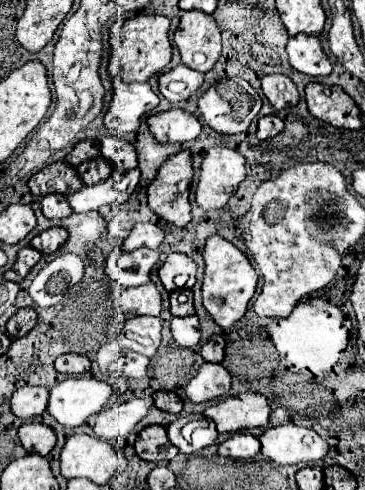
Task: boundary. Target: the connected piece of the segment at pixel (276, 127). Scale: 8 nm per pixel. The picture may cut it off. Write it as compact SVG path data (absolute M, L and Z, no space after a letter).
M275 114L263 116L259 120L259 126L257 126L257 138L267 140L267 138L277 136L281 130L283 130L283 120L279 116L275 116Z

